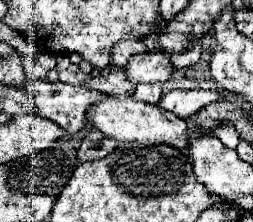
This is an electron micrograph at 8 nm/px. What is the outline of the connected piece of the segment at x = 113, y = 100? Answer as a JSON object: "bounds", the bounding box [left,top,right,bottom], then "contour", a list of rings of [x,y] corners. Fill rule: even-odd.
{"bounds":[88,96,188,152],"contour":[[[108,96],[108,100],[102,100],[92,108],[88,114],[88,120],[94,128],[104,132],[104,136],[110,136],[118,142],[140,142],[144,146],[152,144],[168,144],[180,152],[188,148],[188,136],[186,136],[186,122],[172,112],[154,106],[154,104],[144,104],[136,102],[132,96],[130,100],[118,100],[116,96]]]}

